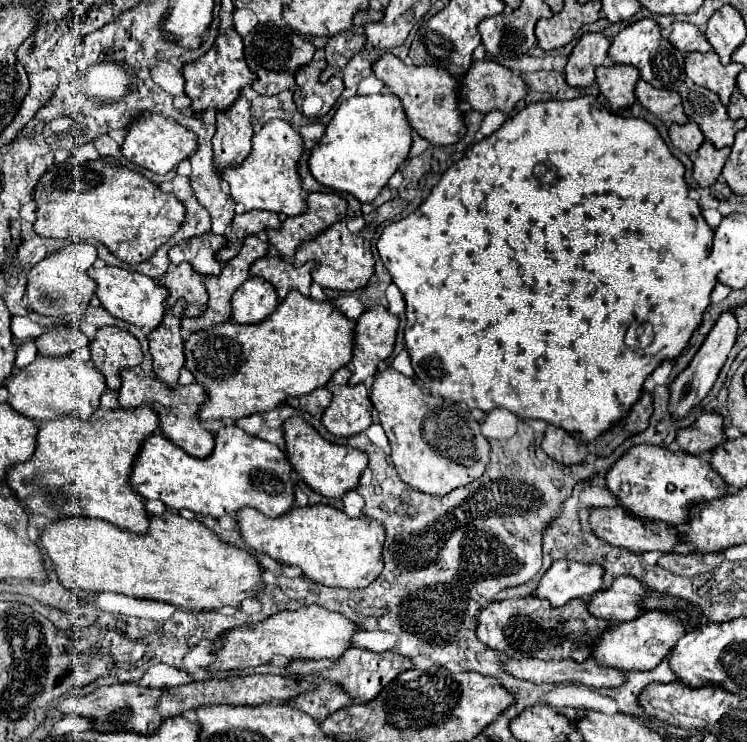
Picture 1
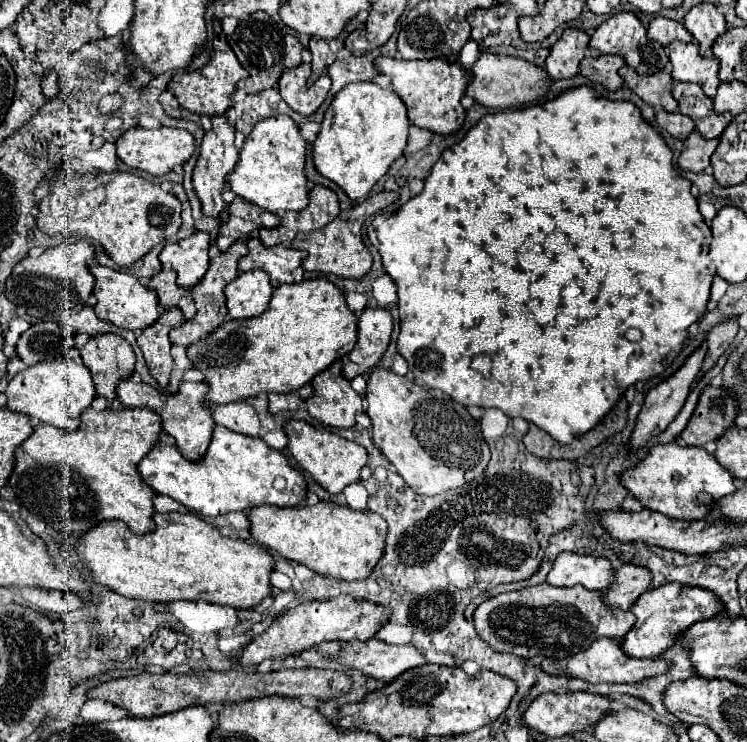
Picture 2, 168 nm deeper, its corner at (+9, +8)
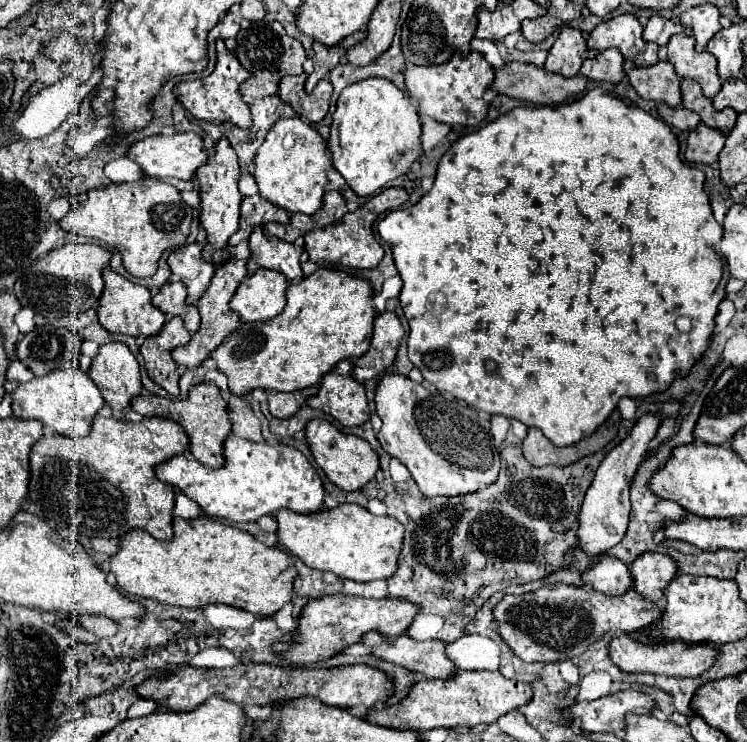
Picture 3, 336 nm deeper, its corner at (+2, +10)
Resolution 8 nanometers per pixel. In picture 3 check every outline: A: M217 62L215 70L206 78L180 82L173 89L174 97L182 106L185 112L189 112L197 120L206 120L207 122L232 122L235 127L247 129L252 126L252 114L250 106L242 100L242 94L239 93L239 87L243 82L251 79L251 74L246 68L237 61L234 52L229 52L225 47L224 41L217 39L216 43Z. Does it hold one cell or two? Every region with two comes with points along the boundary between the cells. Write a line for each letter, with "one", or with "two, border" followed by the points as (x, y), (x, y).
A: one

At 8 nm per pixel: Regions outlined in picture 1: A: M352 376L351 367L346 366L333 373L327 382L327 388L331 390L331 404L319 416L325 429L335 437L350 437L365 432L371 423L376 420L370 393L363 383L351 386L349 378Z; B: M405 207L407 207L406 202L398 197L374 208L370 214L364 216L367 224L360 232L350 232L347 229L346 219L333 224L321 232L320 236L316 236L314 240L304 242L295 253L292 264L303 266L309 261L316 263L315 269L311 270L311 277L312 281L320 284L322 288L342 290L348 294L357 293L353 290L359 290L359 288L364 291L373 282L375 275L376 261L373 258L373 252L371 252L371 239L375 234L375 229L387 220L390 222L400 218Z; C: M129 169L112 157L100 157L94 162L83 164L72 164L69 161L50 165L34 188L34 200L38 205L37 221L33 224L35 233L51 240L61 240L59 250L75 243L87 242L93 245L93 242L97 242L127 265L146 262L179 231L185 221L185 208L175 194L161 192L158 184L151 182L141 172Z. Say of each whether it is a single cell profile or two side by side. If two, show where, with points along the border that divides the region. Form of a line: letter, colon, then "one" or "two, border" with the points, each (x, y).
A: one
B: one
C: one

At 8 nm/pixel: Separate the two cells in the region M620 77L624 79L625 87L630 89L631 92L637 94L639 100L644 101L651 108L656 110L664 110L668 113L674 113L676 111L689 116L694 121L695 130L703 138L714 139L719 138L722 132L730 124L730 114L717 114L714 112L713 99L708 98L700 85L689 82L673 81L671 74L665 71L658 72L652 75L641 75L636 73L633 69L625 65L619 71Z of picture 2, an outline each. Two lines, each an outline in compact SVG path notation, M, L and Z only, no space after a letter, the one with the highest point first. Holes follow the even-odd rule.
M625 65L619 71L624 79L625 87L637 94L651 108L664 110L668 113L679 111L679 105L673 96L673 78L665 71L652 75L641 75Z
M675 81L673 96L678 102L679 112L694 121L695 130L703 138L719 138L730 124L730 114L714 112L713 99L708 98L696 83Z

